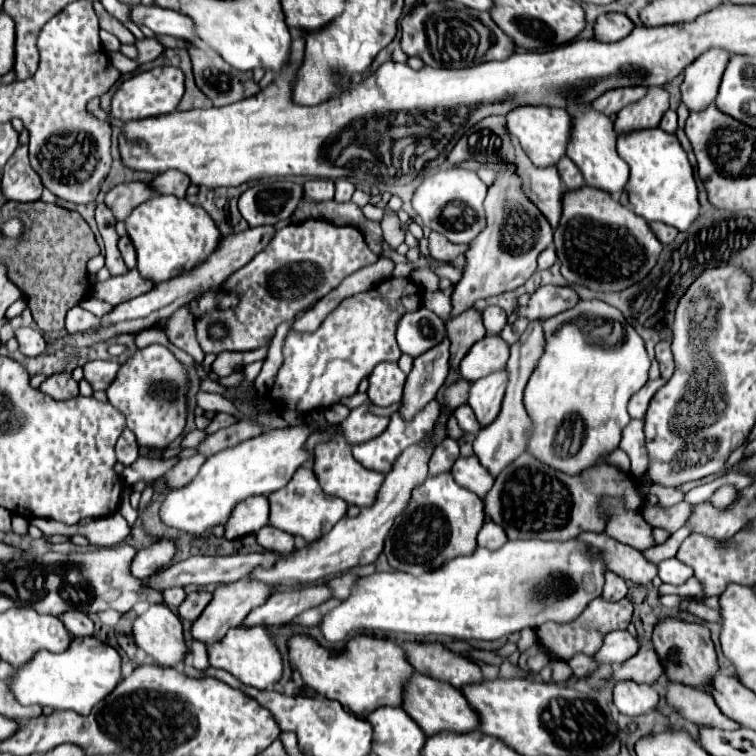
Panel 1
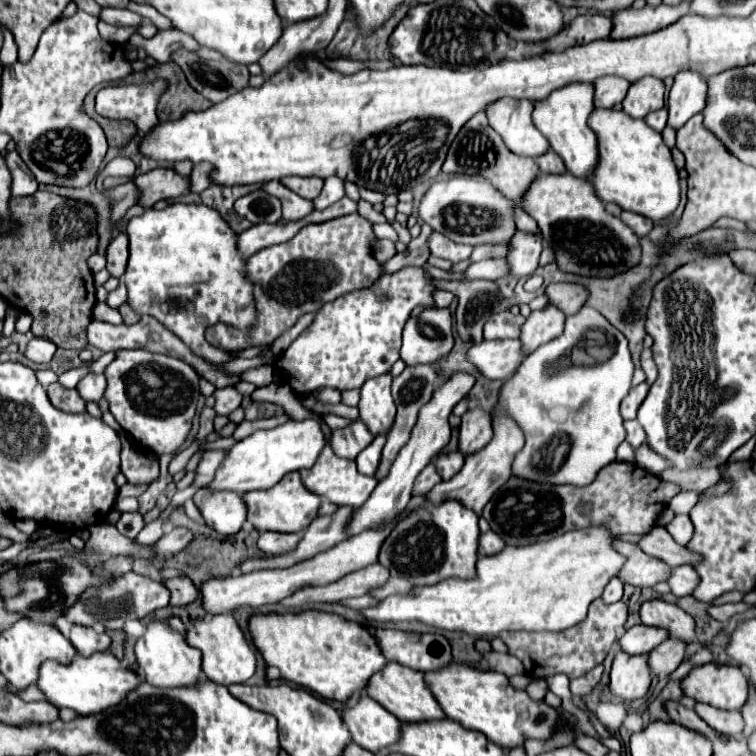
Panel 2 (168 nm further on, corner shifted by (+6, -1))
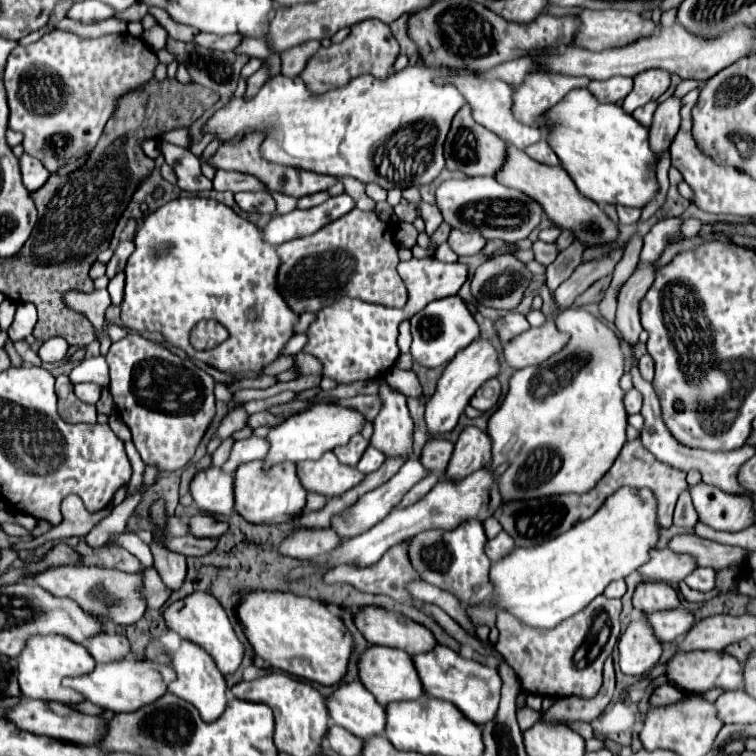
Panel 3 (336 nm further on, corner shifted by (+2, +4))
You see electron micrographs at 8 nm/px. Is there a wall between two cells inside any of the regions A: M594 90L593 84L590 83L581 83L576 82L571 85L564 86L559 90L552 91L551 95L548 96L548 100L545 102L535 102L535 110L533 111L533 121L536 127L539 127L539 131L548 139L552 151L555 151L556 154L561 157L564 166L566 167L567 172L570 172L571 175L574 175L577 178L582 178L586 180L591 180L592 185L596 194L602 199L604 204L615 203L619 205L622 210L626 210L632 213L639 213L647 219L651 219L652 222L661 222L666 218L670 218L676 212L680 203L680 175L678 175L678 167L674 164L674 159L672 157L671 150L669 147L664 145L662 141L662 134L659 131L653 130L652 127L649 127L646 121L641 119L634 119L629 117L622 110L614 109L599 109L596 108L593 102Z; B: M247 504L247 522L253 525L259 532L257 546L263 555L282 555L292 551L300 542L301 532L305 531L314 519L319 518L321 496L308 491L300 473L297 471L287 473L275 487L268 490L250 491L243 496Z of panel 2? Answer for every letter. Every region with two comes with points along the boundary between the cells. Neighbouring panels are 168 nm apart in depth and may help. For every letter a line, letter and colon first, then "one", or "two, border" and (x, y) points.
A: two, border (597, 108), (588, 120), (598, 138), (599, 154), (598, 165), (591, 179)
B: two, border (259, 532), (271, 530), (300, 534)

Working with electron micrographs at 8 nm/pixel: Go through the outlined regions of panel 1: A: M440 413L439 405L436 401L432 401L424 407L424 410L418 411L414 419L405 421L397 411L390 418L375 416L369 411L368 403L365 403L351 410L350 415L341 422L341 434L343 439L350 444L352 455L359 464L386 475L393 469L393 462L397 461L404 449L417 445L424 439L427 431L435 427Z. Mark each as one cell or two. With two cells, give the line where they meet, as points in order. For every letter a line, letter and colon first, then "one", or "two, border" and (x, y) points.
A: two, border (389, 418), (387, 425), (378, 435), (351, 447)

